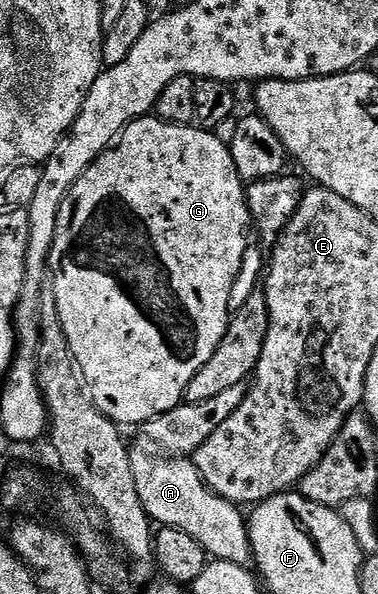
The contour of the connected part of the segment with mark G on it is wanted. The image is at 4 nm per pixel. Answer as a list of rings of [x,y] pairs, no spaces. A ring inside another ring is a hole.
[[[154,115],[139,117],[136,121],[130,121],[123,129],[123,132],[119,134],[111,148],[104,151],[103,154],[88,167],[85,175],[81,175],[81,179],[77,179],[77,183],[73,183],[73,187],[65,195],[65,203],[61,203],[61,211],[57,215],[57,231],[51,244],[49,287],[55,296],[57,315],[61,319],[61,327],[65,327],[65,339],[69,339],[69,347],[73,351],[77,363],[81,363],[81,371],[85,375],[85,383],[93,395],[93,403],[110,421],[114,421],[115,424],[120,427],[126,427],[126,425],[139,425],[139,427],[143,427],[153,418],[165,415],[165,411],[173,411],[173,407],[184,404],[187,396],[187,388],[193,379],[193,375],[197,375],[197,371],[201,371],[201,367],[205,367],[205,363],[209,363],[209,359],[213,359],[213,351],[217,351],[217,347],[221,343],[221,339],[227,330],[227,323],[233,316],[231,292],[235,289],[235,276],[242,271],[243,260],[247,257],[247,225],[250,226],[251,224],[251,212],[247,210],[247,190],[245,188],[245,182],[243,178],[240,177],[237,167],[233,163],[230,145],[221,143],[221,140],[218,139],[218,133],[200,129],[194,124],[174,125]]]

